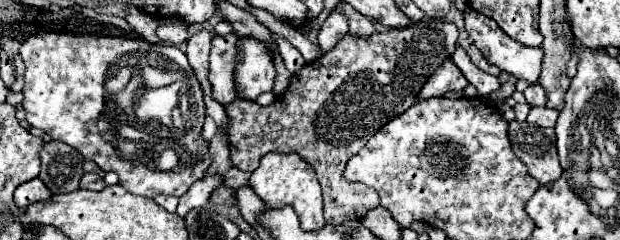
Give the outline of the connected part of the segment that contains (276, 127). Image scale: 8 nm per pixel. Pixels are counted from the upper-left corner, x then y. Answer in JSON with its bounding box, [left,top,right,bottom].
[225,18,457,224]

